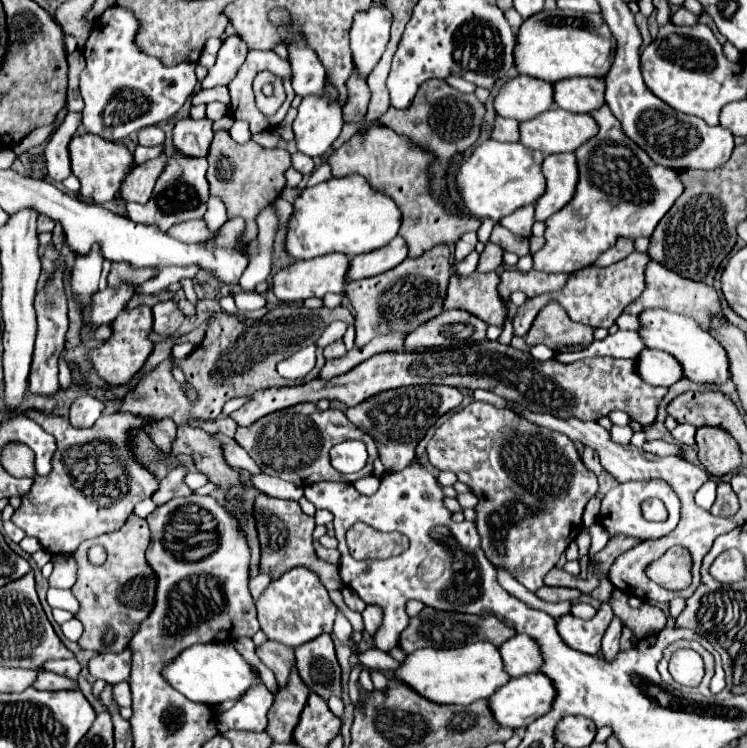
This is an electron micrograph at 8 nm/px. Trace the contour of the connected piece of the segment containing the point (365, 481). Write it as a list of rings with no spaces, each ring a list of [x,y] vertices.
[[[366,476],[359,478],[359,480],[354,482],[354,487],[359,493],[371,496],[377,492],[379,488],[379,480],[377,480],[375,476]]]

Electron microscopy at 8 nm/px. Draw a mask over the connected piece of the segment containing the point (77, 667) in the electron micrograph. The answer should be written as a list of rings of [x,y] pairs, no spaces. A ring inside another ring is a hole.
[[[69,658],[69,660],[49,660],[43,668],[53,670],[57,674],[63,674],[63,676],[67,676],[71,680],[77,680],[79,672],[81,672],[81,664],[75,658]]]

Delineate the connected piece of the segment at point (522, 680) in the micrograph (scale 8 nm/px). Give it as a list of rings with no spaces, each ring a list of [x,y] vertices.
[[[535,672],[535,674],[523,674],[519,678],[511,678],[507,684],[503,684],[503,688],[499,688],[499,692],[495,692],[495,696],[491,696],[489,708],[499,726],[507,726],[507,728],[515,730],[515,728],[529,726],[533,720],[537,720],[539,716],[549,712],[553,698],[555,698],[555,688],[553,688],[551,680],[547,676]]]

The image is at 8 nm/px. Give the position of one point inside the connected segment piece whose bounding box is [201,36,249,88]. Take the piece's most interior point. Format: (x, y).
(233, 52)

